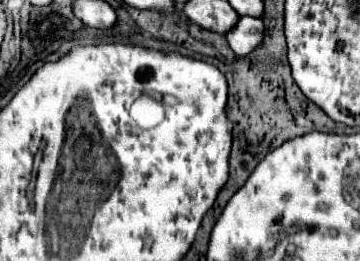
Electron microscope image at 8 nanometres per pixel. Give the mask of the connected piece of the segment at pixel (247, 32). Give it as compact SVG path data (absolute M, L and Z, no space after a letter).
M239 17L239 23L233 27L233 31L229 31L227 41L237 57L245 57L263 43L263 31L265 27L261 19Z

